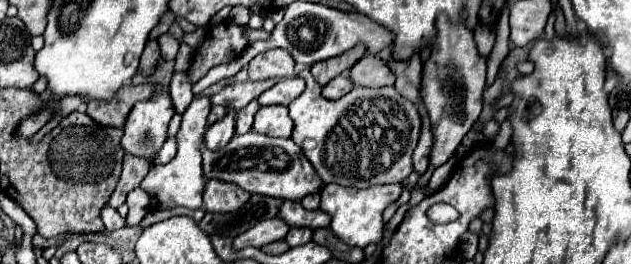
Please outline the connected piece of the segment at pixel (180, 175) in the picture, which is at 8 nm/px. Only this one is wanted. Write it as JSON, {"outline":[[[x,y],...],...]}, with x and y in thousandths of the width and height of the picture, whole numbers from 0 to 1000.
{"outline":[[[317,364],[304,379],[304,394],[288,432],[288,477],[279,508],[282,576],[266,621],[247,621],[238,636],[231,674],[225,682],[225,720],[241,742],[247,795],[266,795],[279,780],[295,780],[304,795],[314,795],[320,765],[320,727],[326,697],[326,667],[320,659],[320,545],[323,545],[323,500],[326,500],[326,447],[333,432],[333,371]]]}

